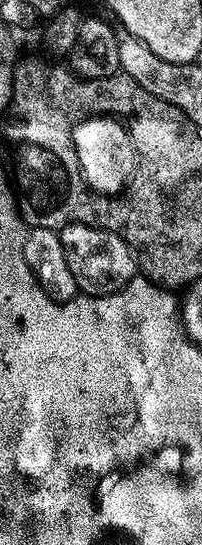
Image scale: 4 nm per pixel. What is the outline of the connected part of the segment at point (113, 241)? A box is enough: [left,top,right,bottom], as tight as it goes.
[58,225,136,299]

